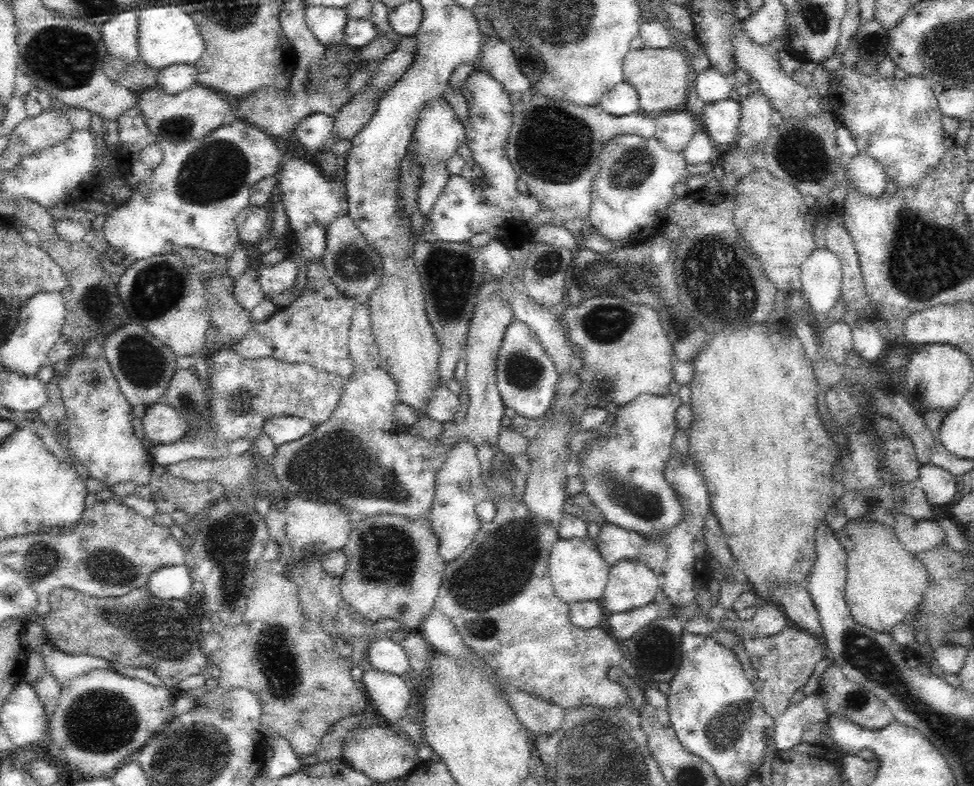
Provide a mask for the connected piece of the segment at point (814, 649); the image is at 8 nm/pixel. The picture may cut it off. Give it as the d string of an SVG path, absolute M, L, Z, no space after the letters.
M792 624L772 636L746 639L743 645L753 668L758 673L753 685L756 692L762 693L765 711L774 719L790 706L792 694L808 682L815 666L827 655L824 641Z

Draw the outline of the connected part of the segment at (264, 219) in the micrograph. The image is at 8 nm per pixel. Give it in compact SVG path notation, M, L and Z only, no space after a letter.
M248 205L240 210L234 218L238 238L241 242L256 242L270 232L270 207Z

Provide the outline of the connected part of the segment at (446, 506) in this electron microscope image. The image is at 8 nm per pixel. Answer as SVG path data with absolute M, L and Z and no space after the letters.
M470 441L456 442L436 474L433 505L427 516L434 535L438 537L439 554L447 563L456 560L474 540L482 524L475 508L486 499L490 496L477 459L477 446Z

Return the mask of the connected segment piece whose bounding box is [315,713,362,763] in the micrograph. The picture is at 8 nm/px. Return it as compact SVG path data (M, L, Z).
M362 713L350 714L335 722L326 732L326 735L323 736L318 752L315 754L318 763L326 763L333 759L339 760L342 757L340 746L344 740L344 734L358 727L360 718L362 718Z

